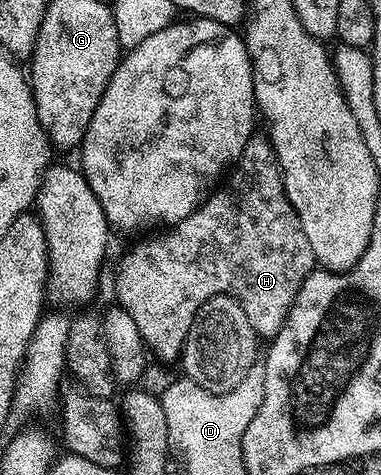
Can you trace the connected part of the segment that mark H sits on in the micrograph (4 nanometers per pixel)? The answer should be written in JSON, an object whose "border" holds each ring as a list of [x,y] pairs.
{"border":[[[261,133],[251,135],[244,153],[225,182],[207,195],[192,214],[184,217],[184,221],[173,224],[162,233],[162,239],[146,239],[123,257],[114,291],[118,294],[117,306],[136,321],[136,329],[140,329],[147,352],[166,363],[173,359],[175,362],[181,356],[188,329],[192,329],[194,314],[204,301],[217,295],[235,299],[244,309],[255,333],[263,340],[273,340],[292,309],[300,285],[316,267],[312,245],[308,245],[308,237],[304,237],[304,229],[300,229],[300,221],[284,193],[274,146]]]}

